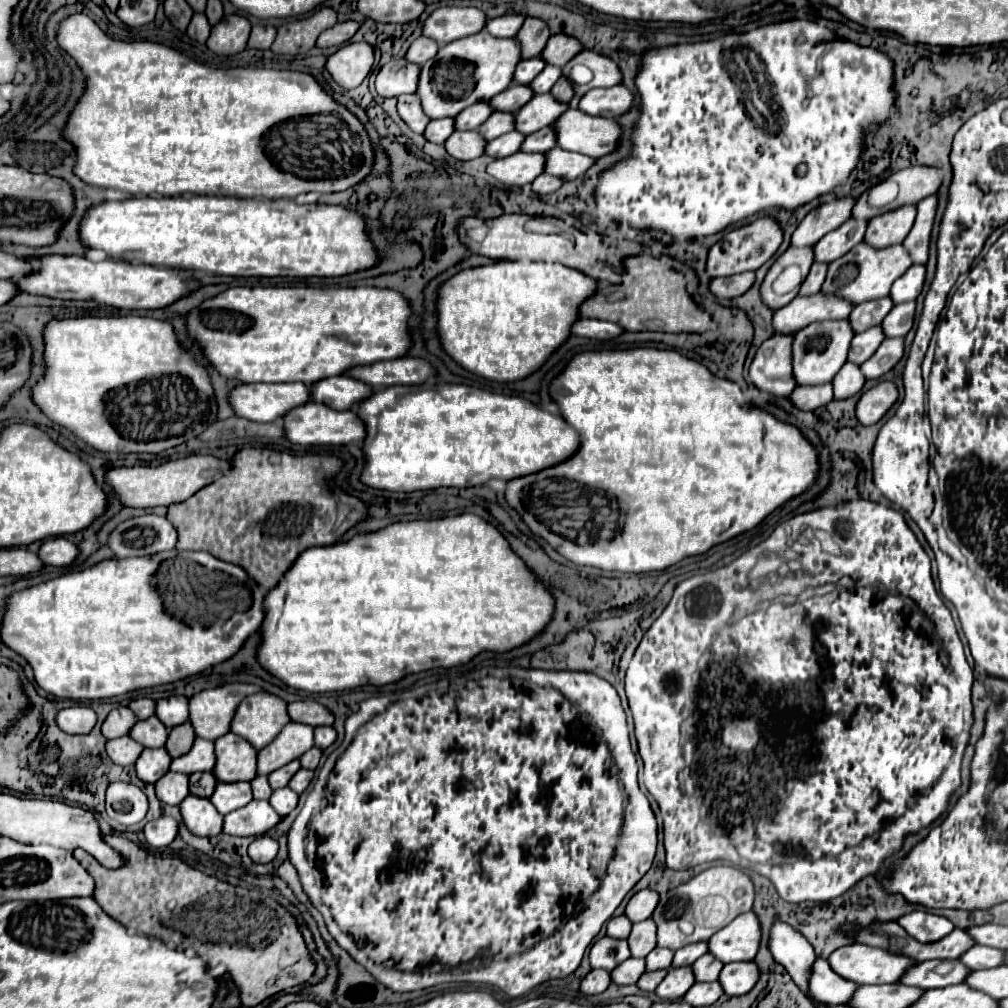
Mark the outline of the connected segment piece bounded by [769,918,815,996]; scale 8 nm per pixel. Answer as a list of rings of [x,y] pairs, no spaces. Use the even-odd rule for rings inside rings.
[[[775,918],[769,930],[769,950],[773,952],[773,958],[787,968],[797,986],[809,996],[807,972],[815,960],[815,952],[807,938],[791,924]]]

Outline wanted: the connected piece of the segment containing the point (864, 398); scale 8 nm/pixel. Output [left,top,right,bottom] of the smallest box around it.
[855,382,897,426]

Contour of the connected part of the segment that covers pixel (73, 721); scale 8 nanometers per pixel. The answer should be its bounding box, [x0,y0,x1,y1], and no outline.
[55,704,97,734]

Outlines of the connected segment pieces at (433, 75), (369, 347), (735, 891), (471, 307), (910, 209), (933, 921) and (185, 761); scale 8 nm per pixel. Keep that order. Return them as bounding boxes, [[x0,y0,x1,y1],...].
[[417,30,521,118],[185,286,409,382],[651,860,753,950],[435,260,595,382],[863,206,915,248],[897,910,955,942],[169,738,215,774]]

